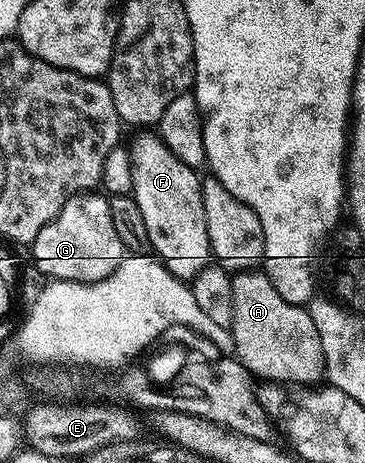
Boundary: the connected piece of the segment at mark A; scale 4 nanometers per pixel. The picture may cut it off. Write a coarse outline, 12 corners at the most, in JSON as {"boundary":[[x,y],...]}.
{"boundary":[[232,276],[232,352],[261,381],[324,376],[307,307]]}

